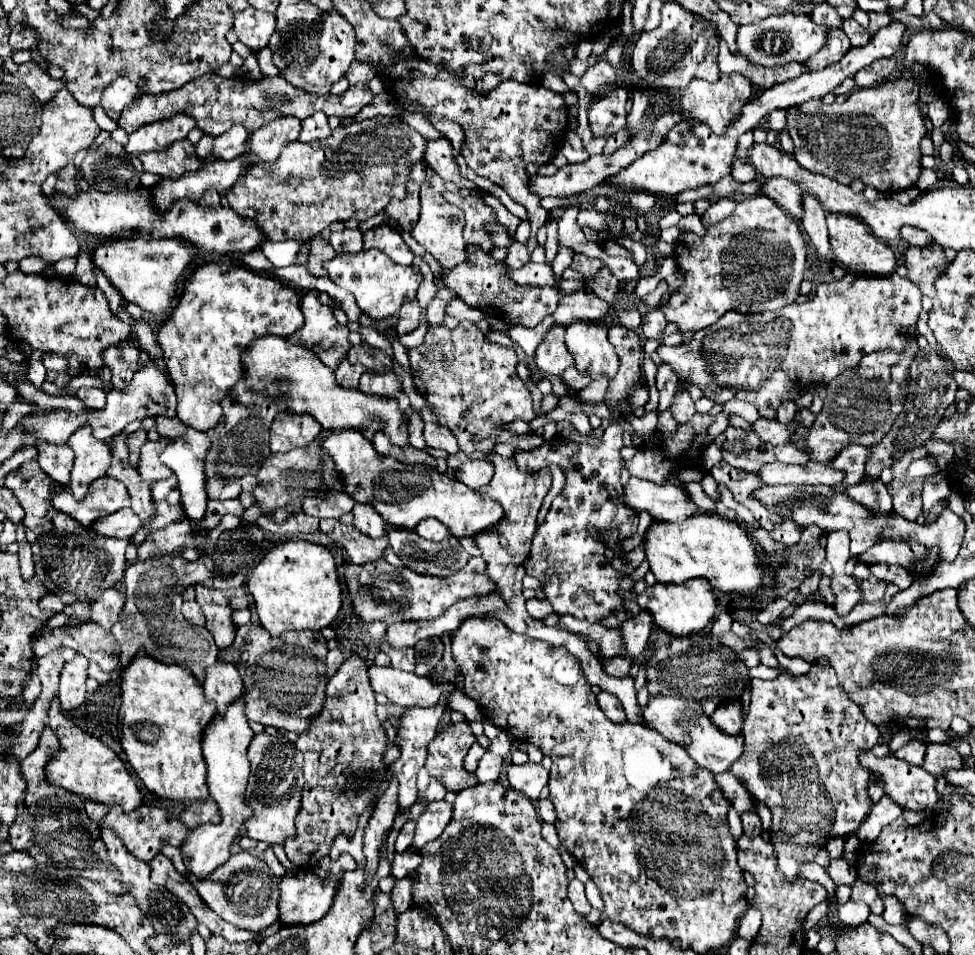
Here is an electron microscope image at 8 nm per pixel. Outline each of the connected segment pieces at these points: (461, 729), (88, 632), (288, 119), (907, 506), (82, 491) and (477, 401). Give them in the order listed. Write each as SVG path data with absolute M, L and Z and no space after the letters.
M468 722L450 724L446 730L436 734L428 746L426 770L432 778L442 780L448 792L460 792L478 784L474 774L468 774L462 760L468 752L468 744L474 744L474 734Z
M84 622L56 630L42 628L35 632L32 649L36 658L60 646L76 650L78 654L96 662L104 672L114 672L120 666L120 646L116 638L110 630L96 622Z
M280 116L256 130L248 144L250 152L262 160L276 160L278 152L300 134L300 120L296 116Z
M918 446L918 448L914 448L914 452L908 452L906 456L902 456L892 466L894 480L888 484L888 492L894 500L894 512L898 512L906 520L916 520L918 514L920 514L920 504L922 504L920 502L920 492L922 492L924 480L918 480L918 484L902 484L902 476L906 474L906 468L910 466L910 460L922 458L926 454L928 452L922 446Z
M78 428L78 432L70 436L68 446L74 450L70 490L74 498L82 500L88 494L90 482L106 476L106 468L110 466L110 448L106 442L94 440L90 428Z
M460 322L454 330L448 330L446 326L428 326L424 342L416 348L410 348L408 358L410 374L418 392L432 404L432 412L436 414L438 424L446 426L458 438L458 446L466 454L472 454L478 442L490 438L496 426L508 424L512 420L532 422L536 418L532 408L532 394L516 374L516 352L508 346L488 342L486 334L474 322Z

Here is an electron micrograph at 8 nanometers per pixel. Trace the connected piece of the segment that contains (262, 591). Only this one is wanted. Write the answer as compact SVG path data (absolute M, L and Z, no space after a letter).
M290 540L272 548L252 570L252 576L248 580L248 590L254 598L260 624L274 638L278 638L286 630L322 630L332 624L332 620L336 618L342 606L342 588L340 588L340 578L332 552L326 546L312 544L306 540Z

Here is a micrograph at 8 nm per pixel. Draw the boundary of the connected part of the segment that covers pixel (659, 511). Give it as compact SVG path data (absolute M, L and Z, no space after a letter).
M634 476L624 486L620 500L626 506L630 506L632 510L636 510L636 512L648 512L650 516L654 516L658 520L684 520L686 516L694 516L698 512L706 514L704 510L700 510L696 504L690 502L688 492L684 492L682 488L678 488L678 486L670 484L670 482L666 482L666 484L654 484L654 482L648 482L648 480L634 478Z

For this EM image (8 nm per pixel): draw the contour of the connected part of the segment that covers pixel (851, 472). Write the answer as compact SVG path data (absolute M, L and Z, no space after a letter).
M848 446L842 450L842 454L838 454L830 464L842 472L846 472L843 482L832 487L832 491L836 493L843 493L848 486L854 485L864 476L866 470L866 462L870 458L868 448L862 446Z

